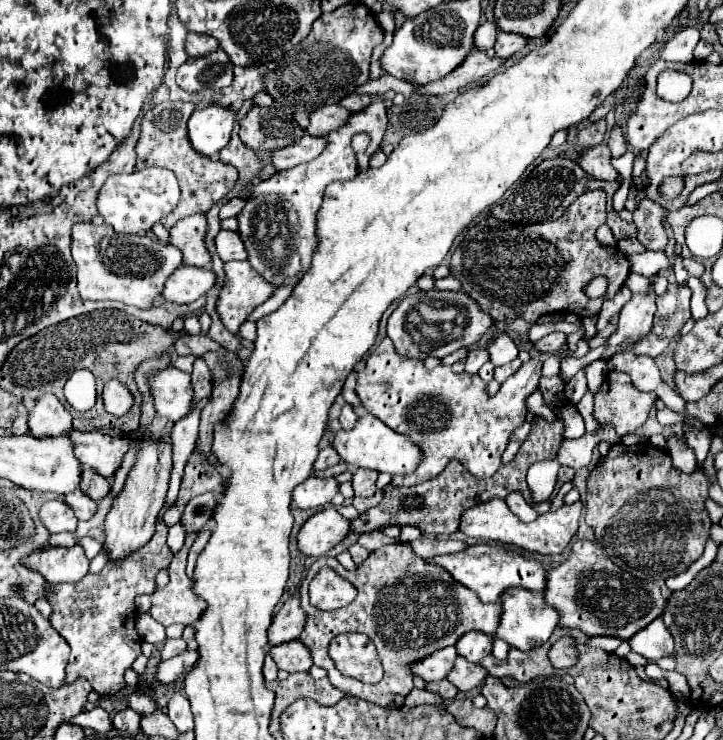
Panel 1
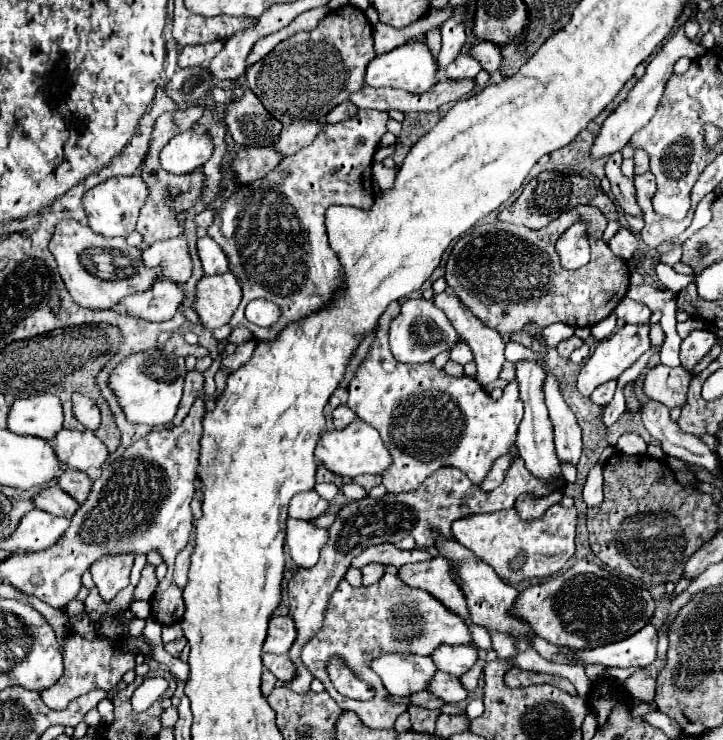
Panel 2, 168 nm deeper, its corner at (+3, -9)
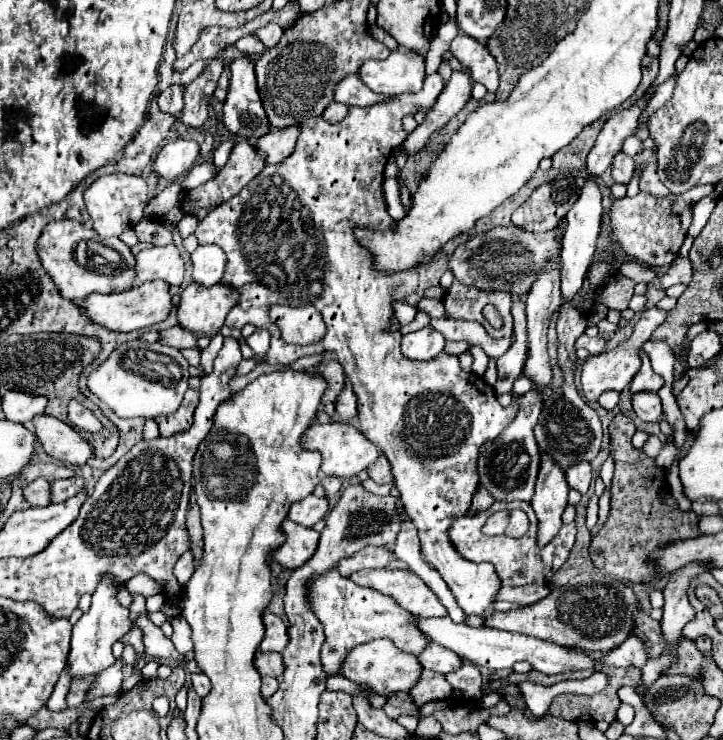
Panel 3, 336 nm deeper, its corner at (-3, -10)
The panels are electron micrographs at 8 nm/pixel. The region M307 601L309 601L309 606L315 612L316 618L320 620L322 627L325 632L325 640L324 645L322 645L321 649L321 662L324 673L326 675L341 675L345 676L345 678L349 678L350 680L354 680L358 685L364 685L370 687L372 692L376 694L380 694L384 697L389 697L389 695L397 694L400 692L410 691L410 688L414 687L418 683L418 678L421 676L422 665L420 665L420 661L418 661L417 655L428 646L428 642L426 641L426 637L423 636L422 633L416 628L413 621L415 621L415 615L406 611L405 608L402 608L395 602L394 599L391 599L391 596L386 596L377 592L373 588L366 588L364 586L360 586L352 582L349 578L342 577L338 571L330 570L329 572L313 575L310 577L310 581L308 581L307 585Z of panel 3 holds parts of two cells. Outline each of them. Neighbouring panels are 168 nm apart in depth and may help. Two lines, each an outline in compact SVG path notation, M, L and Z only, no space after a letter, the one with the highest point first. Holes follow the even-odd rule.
M330 570L311 576L307 585L307 601L325 630L321 662L326 675L337 675L346 655L359 644L371 640L391 640L402 652L415 655L429 644L413 623L415 615L398 605L391 596L355 584L349 578L342 577L338 571Z
M377 639L369 643L359 644L346 655L338 674L354 680L358 685L370 687L372 692L384 697L400 692L410 691L418 683L422 672L422 665L415 654L402 652L394 646L391 640Z

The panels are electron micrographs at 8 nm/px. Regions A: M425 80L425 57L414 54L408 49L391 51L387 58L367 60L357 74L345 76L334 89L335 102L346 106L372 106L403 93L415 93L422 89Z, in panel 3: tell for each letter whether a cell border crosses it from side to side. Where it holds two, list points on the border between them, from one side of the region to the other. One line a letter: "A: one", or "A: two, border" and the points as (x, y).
A: two, border (357, 74), (357, 77), (376, 93), (391, 96)

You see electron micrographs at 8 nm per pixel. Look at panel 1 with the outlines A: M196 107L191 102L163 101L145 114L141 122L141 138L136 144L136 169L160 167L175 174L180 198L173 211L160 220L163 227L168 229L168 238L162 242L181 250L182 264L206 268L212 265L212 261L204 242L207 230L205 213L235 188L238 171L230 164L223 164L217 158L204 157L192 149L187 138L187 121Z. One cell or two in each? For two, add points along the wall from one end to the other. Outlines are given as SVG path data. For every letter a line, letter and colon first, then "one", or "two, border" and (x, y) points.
A: two, border (204, 213), (186, 215), (167, 228)

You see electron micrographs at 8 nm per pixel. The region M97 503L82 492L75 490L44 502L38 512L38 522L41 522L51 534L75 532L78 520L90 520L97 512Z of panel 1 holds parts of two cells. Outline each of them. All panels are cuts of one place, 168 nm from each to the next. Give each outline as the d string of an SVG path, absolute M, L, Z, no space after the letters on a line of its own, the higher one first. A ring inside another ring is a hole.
M79 487L63 495L61 499L72 509L72 513L80 521L90 520L98 510L96 501L88 498Z
M61 498L44 502L38 512L38 522L41 522L51 534L75 532L78 518L72 509Z

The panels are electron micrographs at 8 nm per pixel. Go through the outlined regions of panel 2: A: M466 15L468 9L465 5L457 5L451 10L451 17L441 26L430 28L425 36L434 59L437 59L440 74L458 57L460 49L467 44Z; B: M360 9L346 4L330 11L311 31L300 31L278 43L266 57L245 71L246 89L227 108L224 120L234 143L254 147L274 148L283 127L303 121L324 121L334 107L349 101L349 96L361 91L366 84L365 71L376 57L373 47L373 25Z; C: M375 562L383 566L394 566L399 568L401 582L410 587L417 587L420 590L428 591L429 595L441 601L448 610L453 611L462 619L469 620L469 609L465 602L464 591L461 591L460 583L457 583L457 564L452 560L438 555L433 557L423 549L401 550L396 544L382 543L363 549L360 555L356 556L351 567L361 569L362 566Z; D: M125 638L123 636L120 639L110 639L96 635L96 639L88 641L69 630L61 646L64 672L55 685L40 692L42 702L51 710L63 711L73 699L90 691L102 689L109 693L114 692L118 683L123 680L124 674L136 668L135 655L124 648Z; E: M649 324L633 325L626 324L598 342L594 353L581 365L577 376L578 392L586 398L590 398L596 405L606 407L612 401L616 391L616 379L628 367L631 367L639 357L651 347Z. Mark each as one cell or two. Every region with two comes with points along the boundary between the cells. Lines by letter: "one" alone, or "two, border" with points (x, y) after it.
A: two, border (440, 26), (441, 47), (437, 53), (437, 58)
B: two, border (246, 88), (264, 107), (283, 126)
C: two, border (433, 558), (415, 563), (398, 567)
D: one
E: two, border (615, 380), (611, 379), (600, 384), (589, 397)

